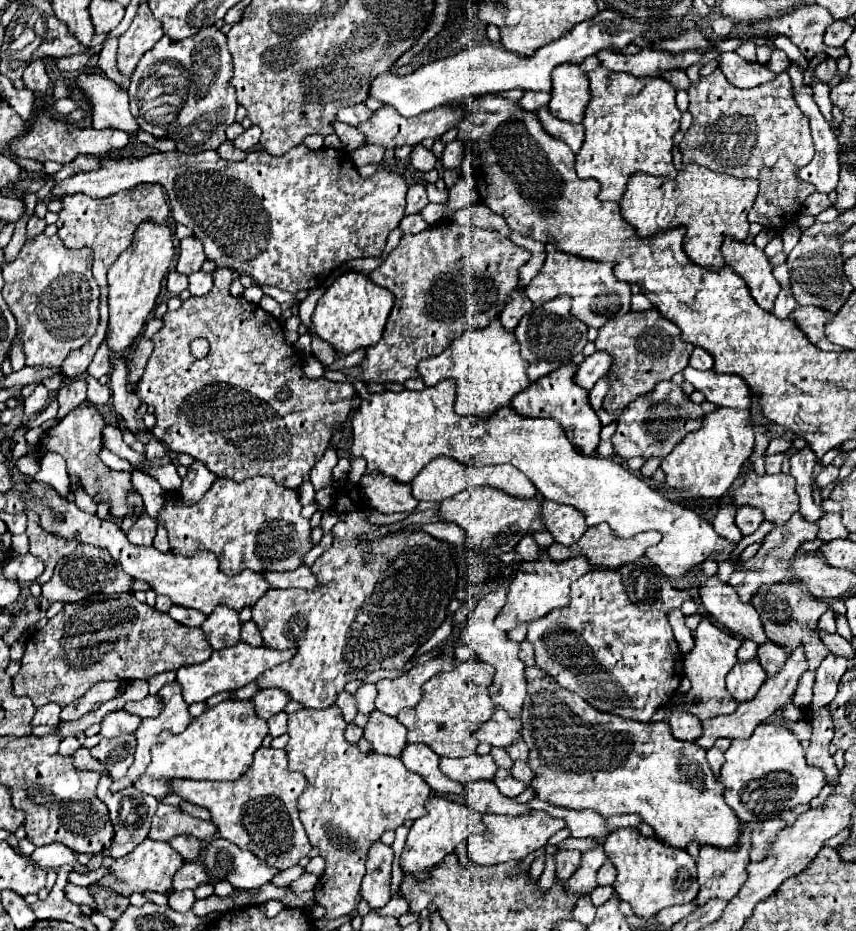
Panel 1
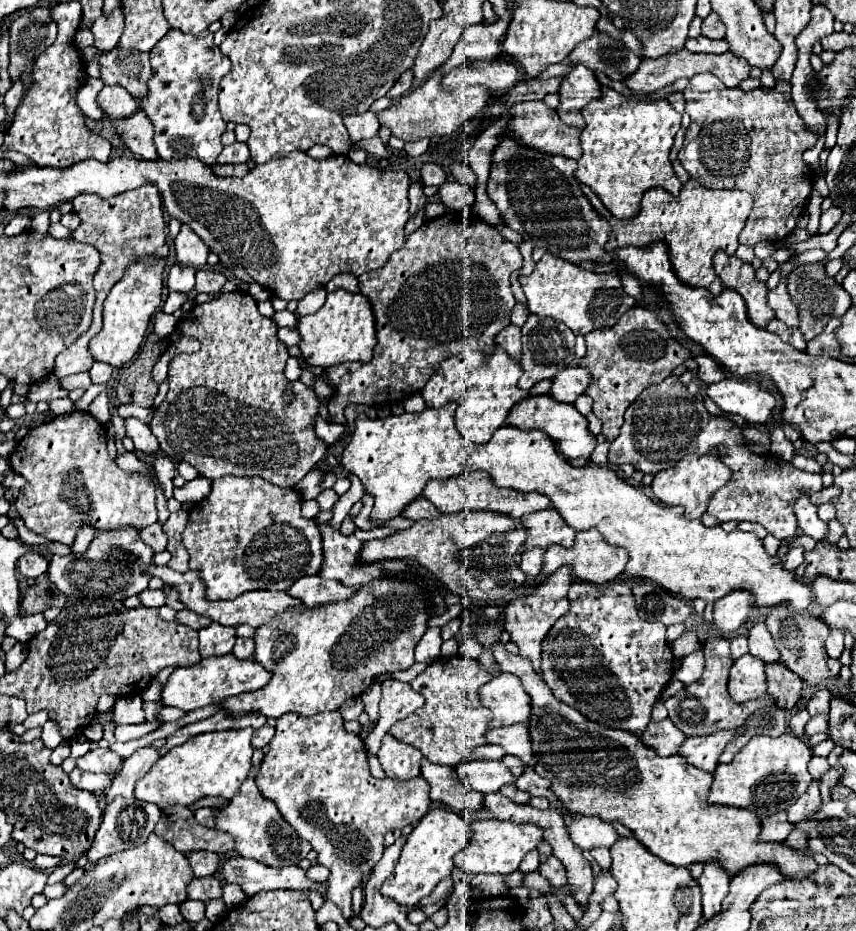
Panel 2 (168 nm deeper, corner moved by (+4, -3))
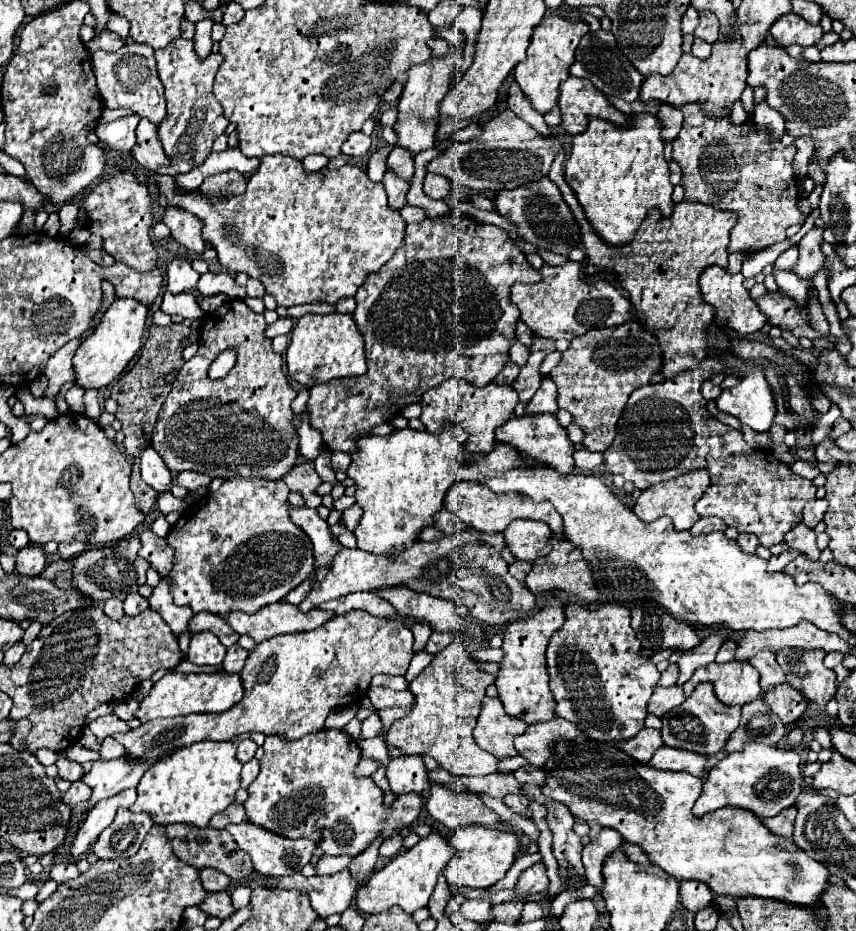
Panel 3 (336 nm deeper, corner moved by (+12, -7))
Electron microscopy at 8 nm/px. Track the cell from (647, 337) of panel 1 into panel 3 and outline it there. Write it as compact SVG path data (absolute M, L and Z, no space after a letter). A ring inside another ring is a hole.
M628 321L616 327L588 331L570 341L570 349L562 353L562 361L552 369L552 379L558 385L558 405L574 415L574 421L584 429L586 437L582 445L588 451L606 451L616 435L616 423L630 393L642 385L648 385L656 373L662 371L662 349L658 339L648 333L638 321Z

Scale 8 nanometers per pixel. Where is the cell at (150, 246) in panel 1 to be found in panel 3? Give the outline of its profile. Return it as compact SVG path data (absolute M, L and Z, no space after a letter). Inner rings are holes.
M116 297L114 303L102 315L94 333L78 347L72 359L76 369L76 385L80 385L82 389L90 389L90 387L100 389L112 383L124 371L130 359L138 353L142 345L146 317L148 317L148 305L132 297Z

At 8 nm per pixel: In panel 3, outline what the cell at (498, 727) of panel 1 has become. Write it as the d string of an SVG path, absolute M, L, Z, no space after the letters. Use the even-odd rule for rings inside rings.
M556 717L546 723L528 725L526 733L514 737L514 747L530 765L544 767L550 759L550 743L554 743L554 739L576 739L578 735L582 735L582 731L578 731L574 723Z

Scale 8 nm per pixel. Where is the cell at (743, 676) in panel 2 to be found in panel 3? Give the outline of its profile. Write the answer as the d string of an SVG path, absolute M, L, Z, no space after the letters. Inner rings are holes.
M730 661L724 665L710 663L708 667L697 669L692 679L682 685L686 697L704 681L714 685L714 693L724 705L746 705L762 695L758 671L748 661Z

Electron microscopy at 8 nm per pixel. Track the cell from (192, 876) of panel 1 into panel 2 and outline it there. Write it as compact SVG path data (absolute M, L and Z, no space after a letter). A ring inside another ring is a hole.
M196 877L188 887L190 899L210 901L222 897L222 881L218 877Z

